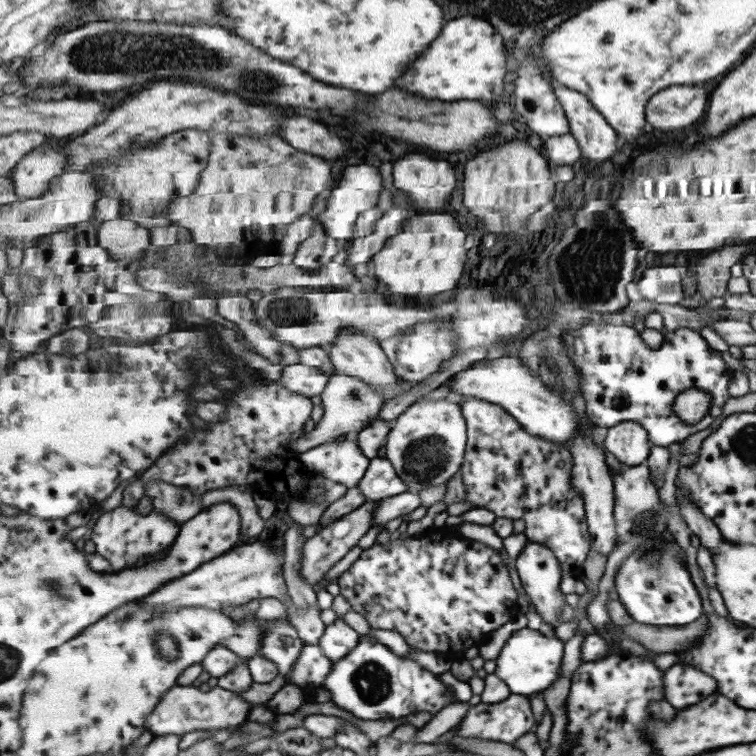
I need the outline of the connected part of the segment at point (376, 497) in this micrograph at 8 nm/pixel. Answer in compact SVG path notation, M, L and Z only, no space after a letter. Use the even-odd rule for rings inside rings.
M387 456L371 459L371 464L358 486L369 501L380 501L408 491L407 483L399 476Z

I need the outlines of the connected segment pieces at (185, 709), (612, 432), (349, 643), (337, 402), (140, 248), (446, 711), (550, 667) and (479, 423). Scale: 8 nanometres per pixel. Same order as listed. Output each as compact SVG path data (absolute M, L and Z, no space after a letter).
M192 685L177 686L169 690L168 695L157 704L156 711L148 716L149 731L155 735L178 734L183 736L189 732L220 728L238 727L248 719L252 706L238 694L224 690L219 686L211 688L208 692L201 692Z
M619 423L608 428L607 451L621 463L634 467L645 464L651 456L647 429L641 423Z
M337 618L328 626L318 646L323 650L327 659L337 663L345 659L360 642L359 632L353 630L343 619Z
M334 374L330 378L321 399L325 410L323 419L305 437L302 437L297 443L291 445L293 452L301 454L315 448L315 446L338 441L342 437L357 437L381 414L383 406L388 402L387 397L383 397L367 381L363 381L359 377L344 374Z
M109 220L100 224L99 246L120 264L139 262L139 256L151 246L151 234L147 228L139 226L137 220Z
M455 703L443 708L439 713L435 714L426 724L417 731L415 743L435 743L439 736L447 734L457 724L460 724L465 718L471 706L466 703Z
M525 627L513 632L511 638L502 646L495 659L495 672L501 680L505 681L514 694L535 696L551 688L561 677L564 668L565 643L556 635L544 636L536 629Z
M479 398L459 399L468 420L468 450L465 464L460 474L465 482L465 500L474 507L487 508L497 518L509 520L524 520L528 539L553 549L564 569L561 590L566 594L581 595L588 587L583 583L586 575L584 566L593 547L592 532L589 531L585 497L573 485L574 456L571 450L549 440L542 440L527 432L527 429L517 421L516 416L505 410L500 404L493 404Z

